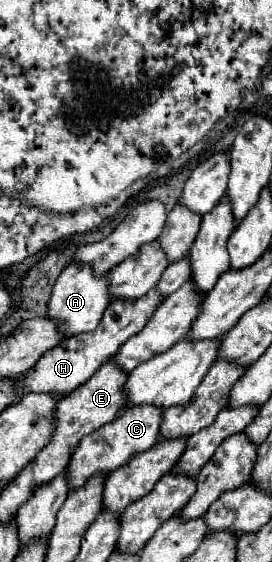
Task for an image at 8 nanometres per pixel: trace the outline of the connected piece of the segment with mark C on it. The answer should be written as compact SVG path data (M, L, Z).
M138 404L138 408L126 408L124 412L120 412L120 416L98 428L96 432L92 432L90 436L86 436L82 440L82 444L76 448L74 456L70 458L68 464L68 484L72 490L80 488L82 484L86 484L86 480L98 472L110 474L116 468L122 468L132 456L136 456L138 452L144 452L148 448L152 448L158 442L160 436L160 424L162 424L162 408L154 408L152 404Z

